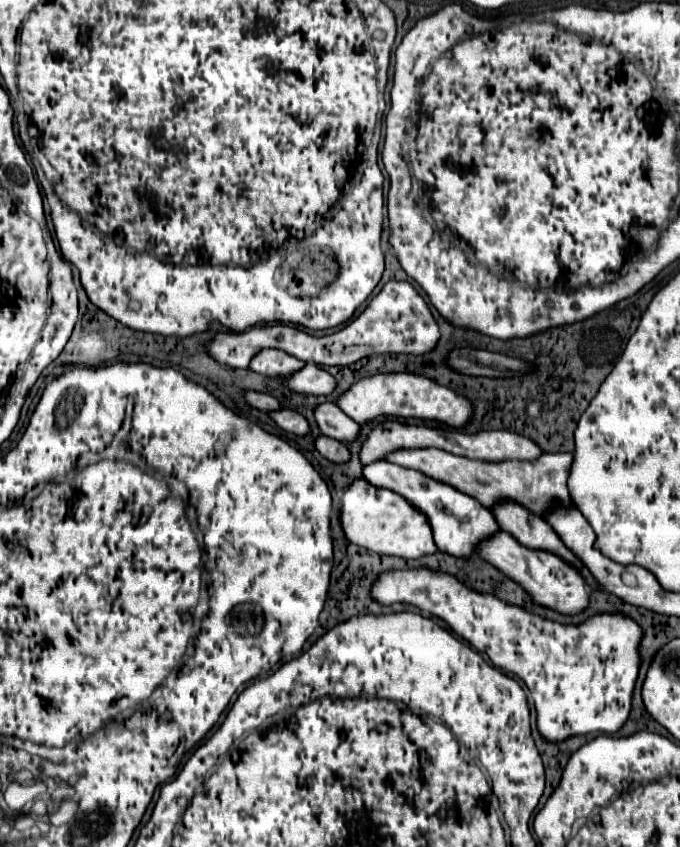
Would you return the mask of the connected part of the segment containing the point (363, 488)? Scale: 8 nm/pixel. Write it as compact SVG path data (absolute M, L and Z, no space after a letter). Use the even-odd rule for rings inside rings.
M356 479L350 487L346 487L340 509L342 529L358 547L380 555L396 555L402 559L420 559L424 555L436 553L436 545L432 539L432 529L422 513L418 513L404 497L392 493L388 489L378 489L370 485L366 479Z

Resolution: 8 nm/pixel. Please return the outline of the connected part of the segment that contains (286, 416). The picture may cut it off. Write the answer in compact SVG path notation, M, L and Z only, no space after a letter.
M282 409L282 411L274 411L270 413L270 417L288 433L296 433L296 435L308 435L310 433L310 425L308 421L292 409Z

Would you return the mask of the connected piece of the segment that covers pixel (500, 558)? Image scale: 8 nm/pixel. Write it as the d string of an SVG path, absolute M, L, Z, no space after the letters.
M496 533L488 541L482 541L478 547L480 557L484 557L488 563L492 563L496 569L506 573L508 579L518 583L536 605L548 607L560 615L576 615L582 613L588 607L590 593L586 591L586 583L580 573L568 563L564 563L560 557L548 553L548 551L534 551L520 545L512 535Z

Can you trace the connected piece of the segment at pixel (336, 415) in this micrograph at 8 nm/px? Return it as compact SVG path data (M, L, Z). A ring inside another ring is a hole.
M322 403L316 409L316 423L322 435L338 439L342 443L356 441L360 433L360 425L352 421L344 411L340 411L336 403Z

